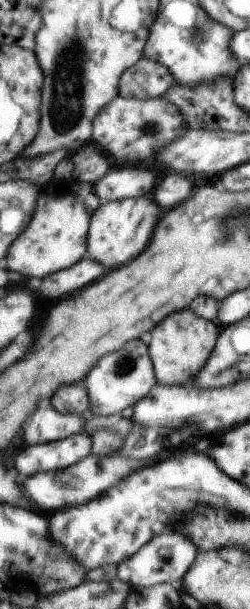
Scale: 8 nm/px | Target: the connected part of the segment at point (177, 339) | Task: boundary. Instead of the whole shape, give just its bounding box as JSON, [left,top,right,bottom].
[148,310,218,386]

